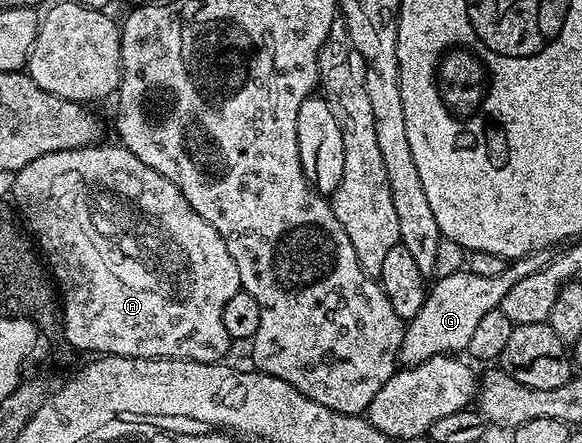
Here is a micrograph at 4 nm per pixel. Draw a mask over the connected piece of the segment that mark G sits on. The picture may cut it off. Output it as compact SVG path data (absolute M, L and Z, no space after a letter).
M547 248L535 250L533 254L527 254L521 258L509 261L499 276L478 276L473 274L471 270L463 268L452 275L437 277L434 281L436 283L433 286L431 283L424 295L422 308L418 308L418 316L407 319L404 335L402 336L402 344L400 345L399 361L405 367L414 367L422 364L424 361L429 361L431 357L438 357L440 355L456 356L461 352L467 351L470 344L470 336L474 336L475 328L482 321L482 316L486 316L486 312L499 308L502 304L502 298L506 296L506 292L510 292L518 280L523 280L526 276L531 276L540 270L544 270L553 258L553 251Z

